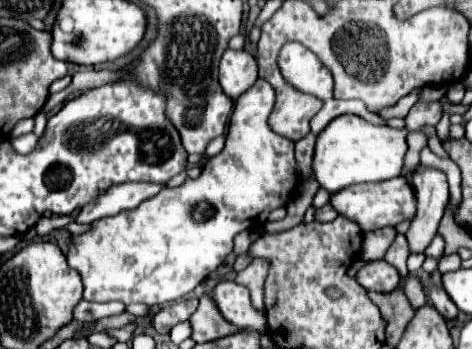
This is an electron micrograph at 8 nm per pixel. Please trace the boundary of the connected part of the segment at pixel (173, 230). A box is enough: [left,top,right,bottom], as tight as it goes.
[68,78,300,306]

